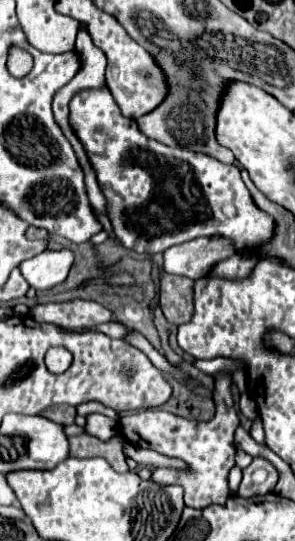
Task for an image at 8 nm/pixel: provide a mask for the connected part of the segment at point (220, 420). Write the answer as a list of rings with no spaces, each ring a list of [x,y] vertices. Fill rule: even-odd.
[[[220,373],[216,377],[216,391],[213,392],[216,411],[210,421],[192,421],[162,409],[146,409],[146,411],[120,417],[120,433],[128,443],[134,443],[134,433],[136,433],[138,439],[142,439],[150,449],[168,457],[180,457],[189,465],[189,472],[176,472],[168,470],[174,468],[165,467],[154,469],[152,481],[160,485],[184,487],[184,503],[194,509],[204,509],[212,503],[224,503],[228,499],[228,471],[232,469],[232,465],[235,465],[234,431],[238,427],[238,413],[232,407],[230,385],[232,385],[230,375]],[[194,423],[198,423],[196,429]],[[212,431],[216,433],[214,439],[210,435]],[[175,474],[178,474],[178,477]]]

